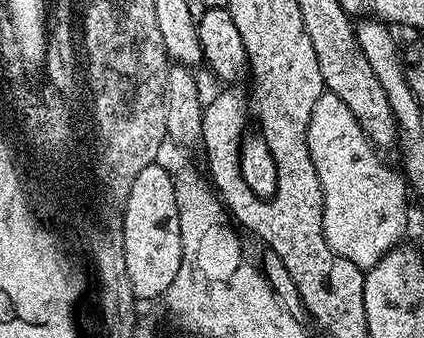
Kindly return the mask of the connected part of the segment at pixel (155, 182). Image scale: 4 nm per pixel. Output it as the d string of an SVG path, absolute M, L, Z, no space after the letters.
M160 161L147 164L135 176L131 188L125 192L127 202L123 212L123 243L126 253L127 273L130 276L131 286L134 288L136 299L157 298L160 299L171 288L175 276L179 276L179 264L183 260L183 240L179 228L179 204L175 204L174 175L168 174L161 167Z

